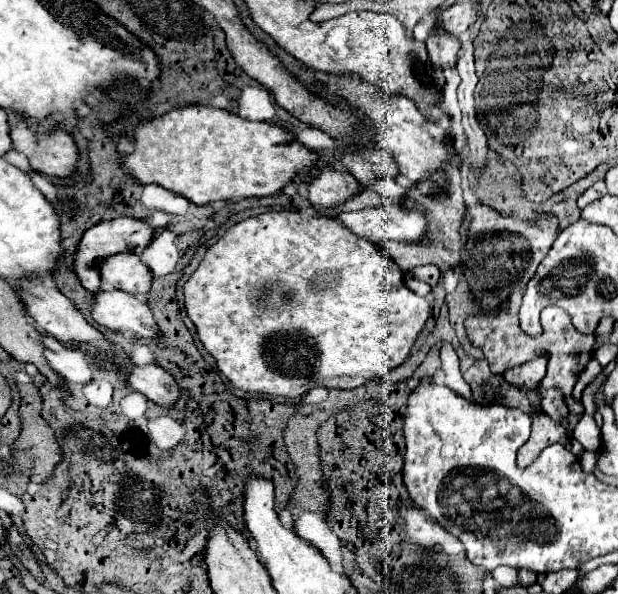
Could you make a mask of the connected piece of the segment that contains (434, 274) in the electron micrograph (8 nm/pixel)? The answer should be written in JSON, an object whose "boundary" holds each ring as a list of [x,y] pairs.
{"boundary":[[[422,265],[422,267],[416,267],[414,273],[416,273],[418,279],[426,281],[426,283],[432,285],[432,287],[434,287],[434,285],[438,283],[438,279],[440,279],[440,271],[434,269],[434,265]]]}

